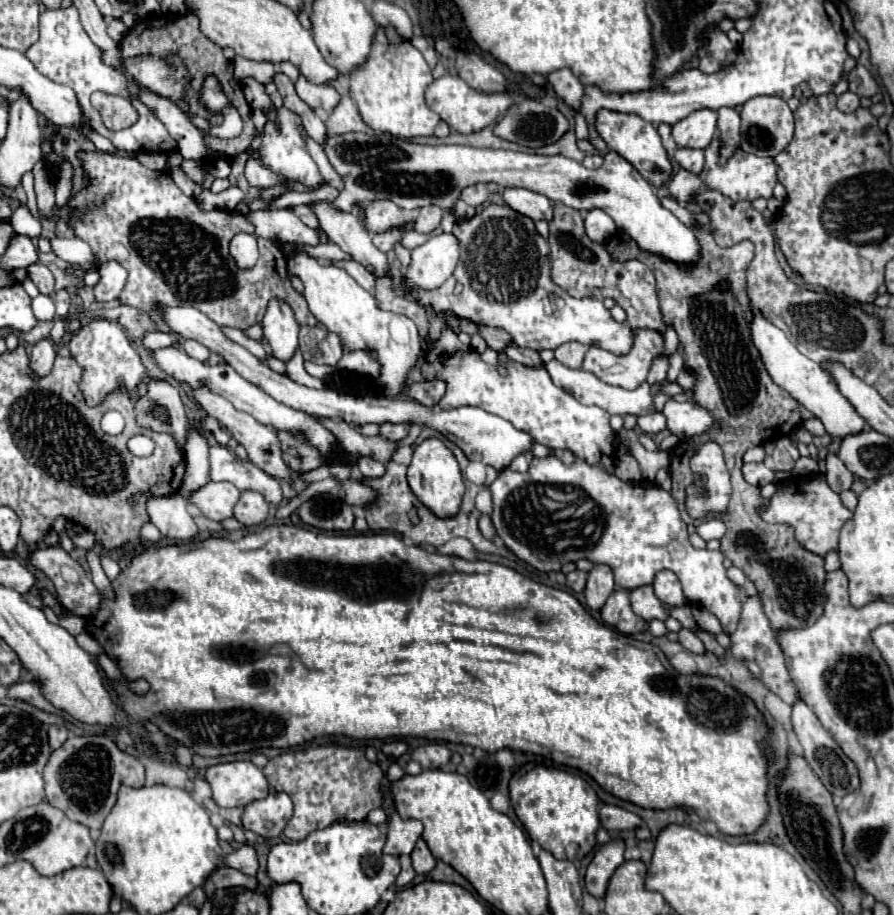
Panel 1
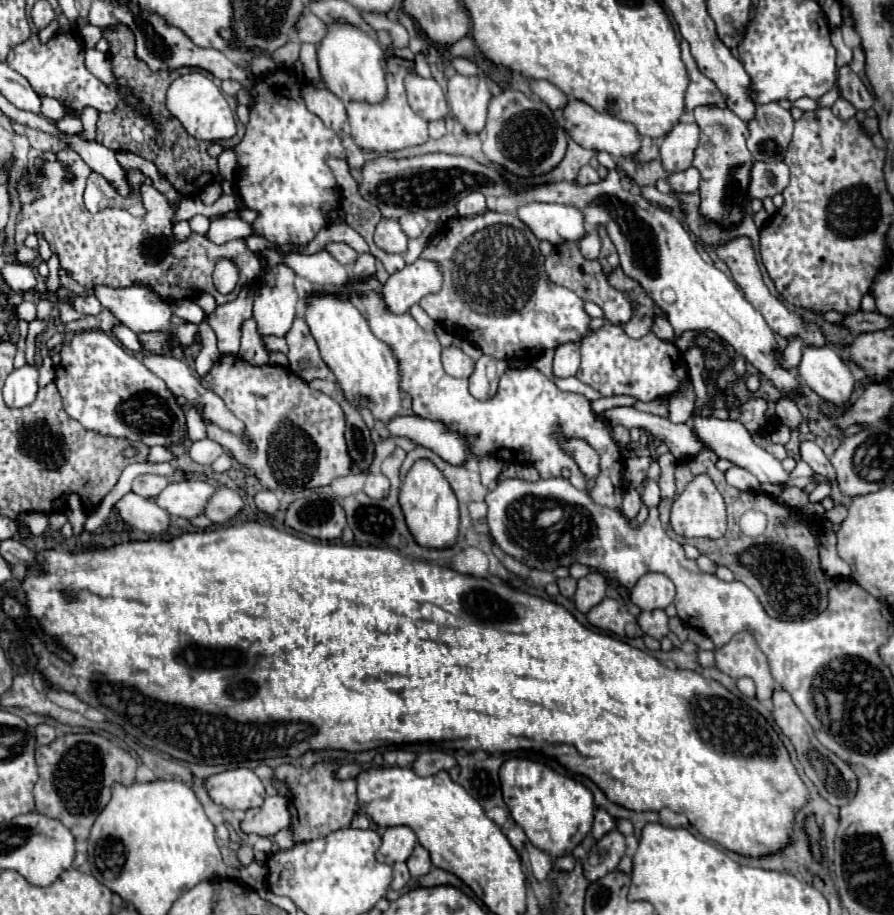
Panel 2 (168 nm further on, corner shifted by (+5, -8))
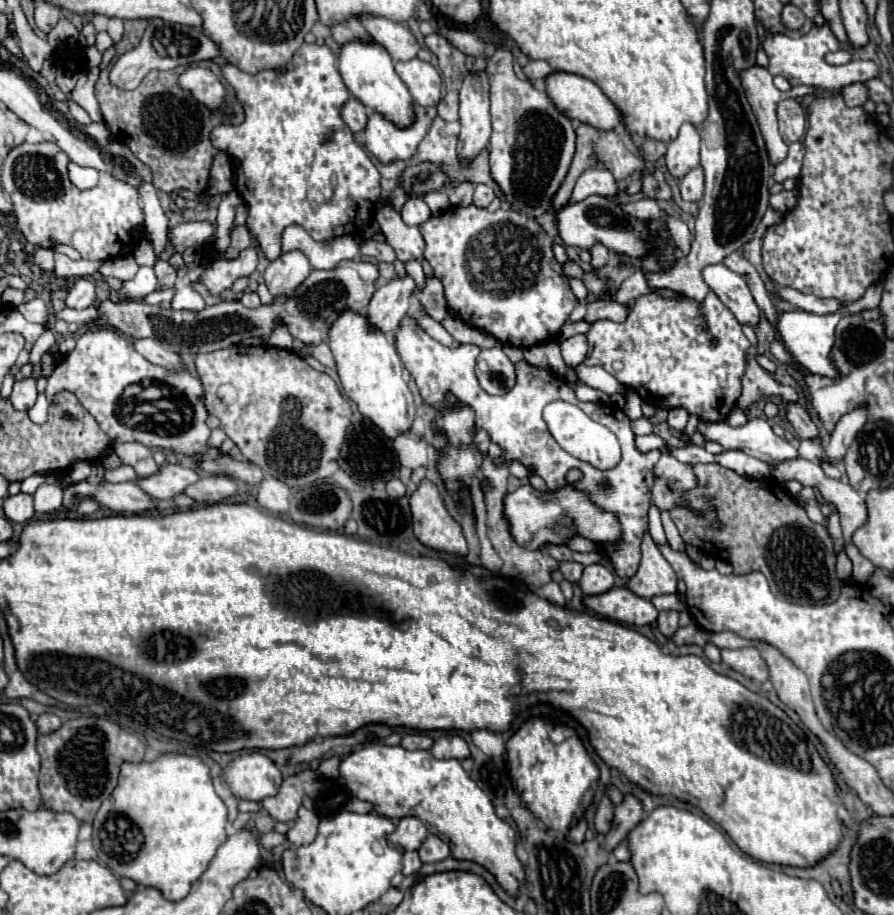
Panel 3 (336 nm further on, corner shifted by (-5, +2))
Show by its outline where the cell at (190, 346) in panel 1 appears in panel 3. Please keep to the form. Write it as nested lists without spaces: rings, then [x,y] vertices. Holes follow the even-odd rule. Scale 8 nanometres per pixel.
[[[190,267],[178,271],[176,279],[176,295],[172,299],[172,309],[186,309],[186,311],[202,311],[206,307],[202,295],[190,287],[190,277],[198,277]]]

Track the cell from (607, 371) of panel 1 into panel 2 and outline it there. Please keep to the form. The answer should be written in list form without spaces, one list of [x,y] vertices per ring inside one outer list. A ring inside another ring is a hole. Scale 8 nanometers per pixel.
[[[606,321],[600,329],[590,331],[580,341],[582,365],[576,377],[600,391],[604,397],[612,395],[630,395],[638,401],[654,401],[656,397],[670,397],[680,389],[684,381],[688,381],[688,367],[680,349],[670,343],[658,339],[652,331],[640,339],[628,337],[620,325],[612,325]]]

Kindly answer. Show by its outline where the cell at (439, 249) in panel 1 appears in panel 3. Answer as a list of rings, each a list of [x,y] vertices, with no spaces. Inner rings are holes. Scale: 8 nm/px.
[[[412,275],[394,277],[380,285],[366,311],[366,315],[370,315],[370,323],[374,323],[384,333],[396,331],[400,319],[408,313],[414,289],[416,283]]]

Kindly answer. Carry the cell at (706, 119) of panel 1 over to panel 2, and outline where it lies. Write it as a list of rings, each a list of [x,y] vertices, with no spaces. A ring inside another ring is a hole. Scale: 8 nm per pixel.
[[[678,123],[662,141],[660,141],[660,159],[662,167],[668,173],[684,171],[692,165],[694,149],[698,145],[698,125],[696,123]]]

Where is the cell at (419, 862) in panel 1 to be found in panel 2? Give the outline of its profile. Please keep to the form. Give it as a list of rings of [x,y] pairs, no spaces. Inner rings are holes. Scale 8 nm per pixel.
[[[420,843],[414,847],[414,851],[412,851],[412,855],[410,855],[410,859],[408,859],[406,863],[408,863],[410,875],[412,875],[414,879],[418,879],[418,877],[426,875],[426,873],[430,871],[430,867],[432,867],[430,853],[428,853]]]

